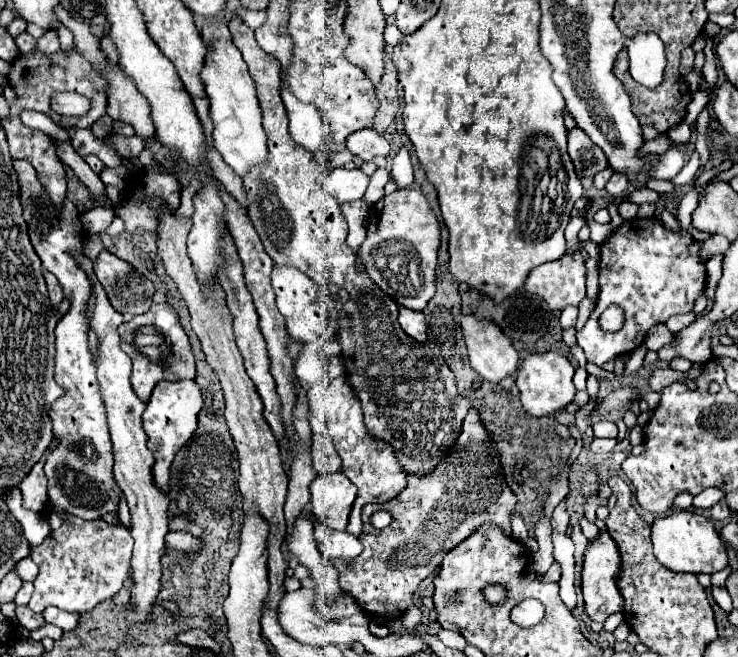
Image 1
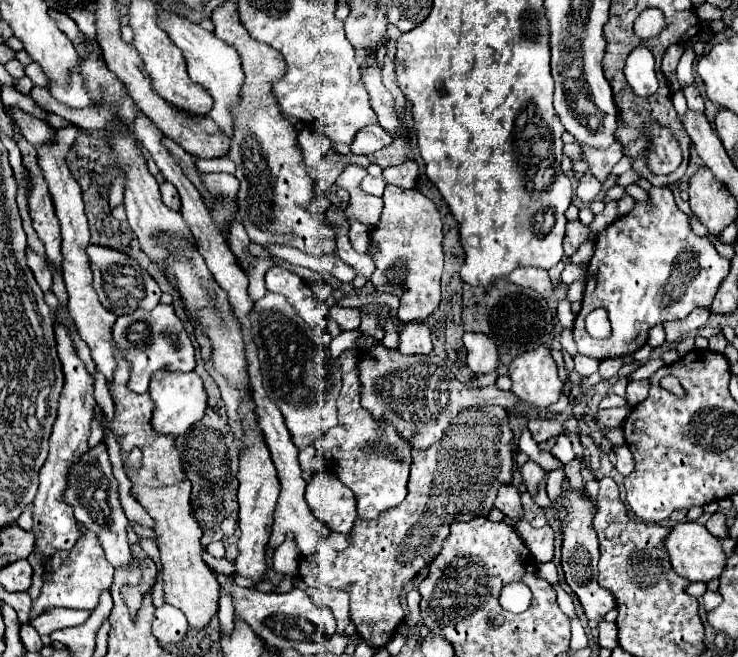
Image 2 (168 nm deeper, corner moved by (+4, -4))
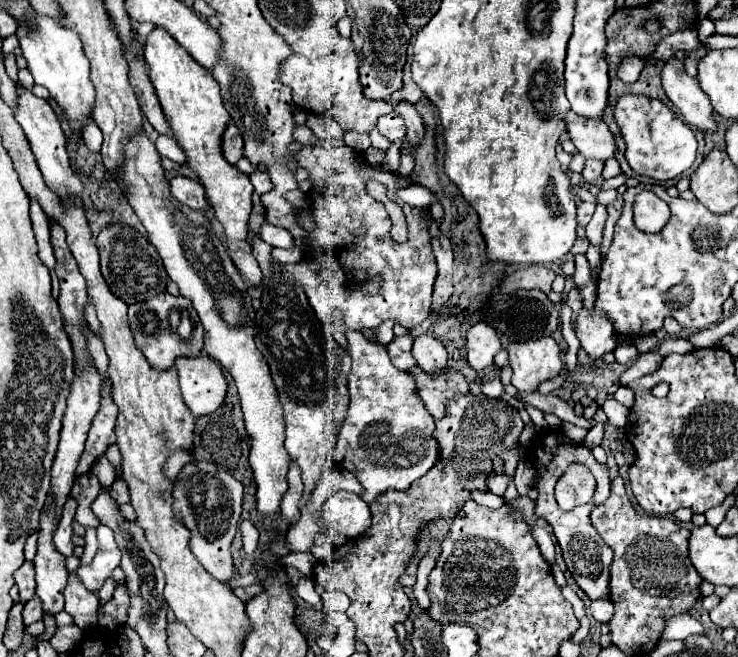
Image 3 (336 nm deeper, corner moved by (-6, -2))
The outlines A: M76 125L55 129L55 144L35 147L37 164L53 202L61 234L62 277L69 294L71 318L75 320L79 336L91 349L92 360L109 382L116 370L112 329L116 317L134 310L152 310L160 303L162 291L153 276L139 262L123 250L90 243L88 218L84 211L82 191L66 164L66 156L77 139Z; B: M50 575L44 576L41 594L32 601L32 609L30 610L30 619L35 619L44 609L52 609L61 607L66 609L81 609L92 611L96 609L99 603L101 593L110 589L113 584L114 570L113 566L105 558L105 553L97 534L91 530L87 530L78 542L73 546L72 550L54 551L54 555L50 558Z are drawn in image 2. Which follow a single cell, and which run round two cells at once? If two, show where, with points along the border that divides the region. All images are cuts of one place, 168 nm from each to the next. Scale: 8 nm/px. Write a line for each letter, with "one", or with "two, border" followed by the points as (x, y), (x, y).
A: two, border (90, 243), (86, 247), (85, 252), (91, 271), (92, 287), (98, 301), (115, 317)
B: one

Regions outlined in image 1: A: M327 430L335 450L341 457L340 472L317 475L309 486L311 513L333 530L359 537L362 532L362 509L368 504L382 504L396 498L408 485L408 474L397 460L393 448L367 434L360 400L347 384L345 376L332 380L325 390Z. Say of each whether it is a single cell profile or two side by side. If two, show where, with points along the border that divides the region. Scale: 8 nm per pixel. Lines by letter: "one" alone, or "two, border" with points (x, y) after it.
A: two, border (340, 472), (342, 471), (356, 487), (356, 493), (345, 527), (346, 530)

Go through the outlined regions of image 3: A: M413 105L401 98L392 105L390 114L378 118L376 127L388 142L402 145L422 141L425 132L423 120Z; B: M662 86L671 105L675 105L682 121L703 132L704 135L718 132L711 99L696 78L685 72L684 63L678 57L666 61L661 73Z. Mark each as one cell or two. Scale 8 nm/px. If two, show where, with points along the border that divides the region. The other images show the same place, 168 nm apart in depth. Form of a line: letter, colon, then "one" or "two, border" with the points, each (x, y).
A: two, border (392, 111), (403, 121), (406, 141)
B: one

